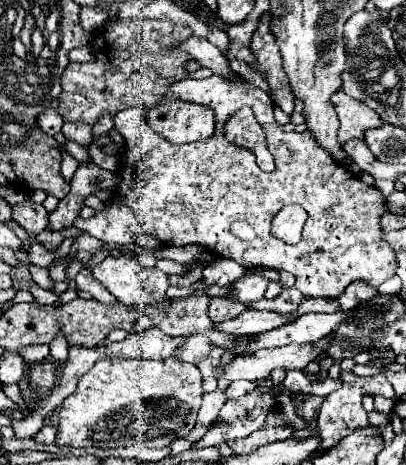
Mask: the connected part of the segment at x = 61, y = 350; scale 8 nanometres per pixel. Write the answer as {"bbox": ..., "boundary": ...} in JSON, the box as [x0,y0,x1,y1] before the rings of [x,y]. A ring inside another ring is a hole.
{"bbox":[49,333,69,365],"boundary":[[[59,333],[57,339],[53,339],[51,343],[55,343],[55,345],[49,345],[49,349],[51,349],[51,359],[55,359],[55,363],[63,365],[63,363],[67,361],[67,355],[69,355],[69,345],[67,345],[65,337]]]}

